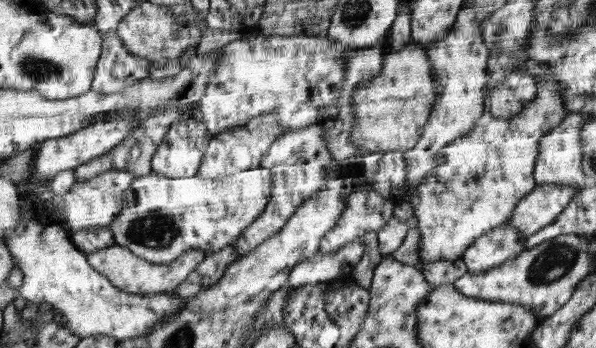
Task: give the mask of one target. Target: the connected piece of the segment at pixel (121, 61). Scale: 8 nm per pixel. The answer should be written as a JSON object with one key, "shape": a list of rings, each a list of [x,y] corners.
{"shape":[[[112,31],[102,32],[102,35],[102,55],[95,69],[92,90],[103,94],[118,93],[132,86],[136,80],[149,76],[151,61],[132,55]]]}

